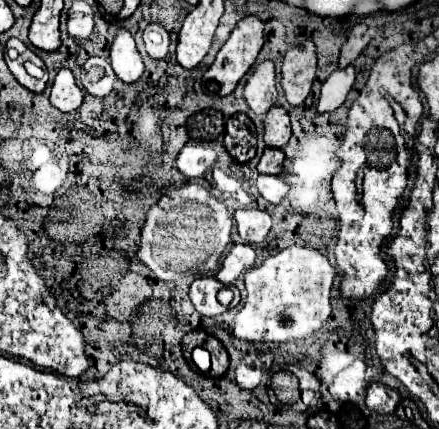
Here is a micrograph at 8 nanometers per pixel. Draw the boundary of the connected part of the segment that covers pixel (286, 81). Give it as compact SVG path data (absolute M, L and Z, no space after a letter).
M306 40L284 54L282 88L292 106L298 106L310 94L316 76L316 46Z

